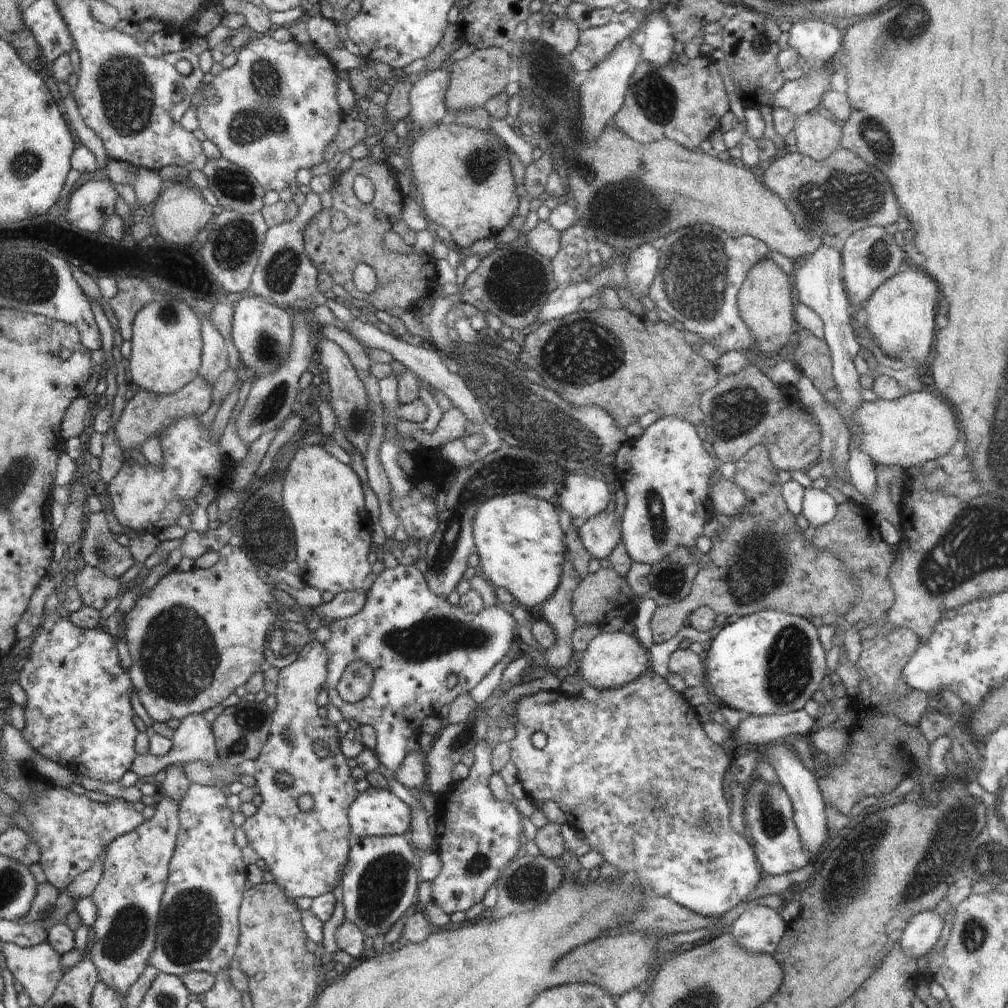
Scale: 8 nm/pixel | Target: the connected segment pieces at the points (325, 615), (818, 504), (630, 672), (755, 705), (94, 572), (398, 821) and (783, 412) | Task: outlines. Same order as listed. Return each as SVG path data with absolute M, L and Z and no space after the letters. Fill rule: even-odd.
M362 590L340 592L330 603L324 603L320 608L316 608L314 614L320 614L325 624L330 620L338 620L338 618L344 620L360 613L362 608L365 608L366 598L367 593Z
M807 487L804 490L802 514L818 529L818 526L834 521L837 504L825 490Z
M625 632L598 634L590 639L588 648L579 658L584 683L599 690L620 688L622 684L633 683L648 668L648 656L644 652L644 647L638 644L638 640L632 634Z
M776 608L743 615L724 626L704 658L706 687L727 708L765 716L804 709L826 674L824 648L808 619Z
M89 565L77 574L74 584L82 604L98 611L122 591L118 578L109 578L100 568Z
M370 787L364 790L354 800L349 818L355 839L407 834L406 830L410 828L410 808L386 789Z
M753 364L744 366L740 372L728 377L722 377L718 384L706 392L700 394L698 398L700 410L705 414L704 426L706 427L706 440L712 444L716 454L716 459L723 463L736 463L750 451L756 444L762 444L769 450L770 461L776 466L778 471L785 470L790 473L806 471L808 468L820 461L822 453L820 451L821 429L818 424L810 422L810 414L805 410L805 406L800 402L796 394L795 386L776 386L768 376L762 374L762 370Z

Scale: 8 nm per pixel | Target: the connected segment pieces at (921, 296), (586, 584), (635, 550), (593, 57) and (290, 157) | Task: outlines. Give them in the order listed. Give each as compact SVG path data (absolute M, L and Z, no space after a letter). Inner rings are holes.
M906 270L904 274L894 274L870 296L863 311L863 322L874 334L880 350L890 359L908 366L904 373L913 374L924 370L924 360L931 352L934 342L934 306L936 306L936 286L922 270ZM916 362L919 368L910 371L909 363Z
M611 567L600 568L594 574L588 574L578 588L574 590L572 614L576 618L577 627L588 624L597 625L604 620L604 614L616 608L624 608L624 604L638 606L638 598L625 578L616 574Z
M661 417L652 426L648 426L640 438L626 439L616 452L613 468L626 494L626 510L620 523L621 540L632 562L653 566L678 546L688 546L690 550L697 550L696 538L702 536L706 520L714 516L713 500L708 498L710 472L714 464L712 456L704 450L702 440L698 438L694 428L682 418Z
M608 22L604 26L594 26L579 32L578 46L567 57L570 66L577 72L592 70L600 64L618 42L632 38L634 33L625 28L620 22Z
M271 33L262 36L253 35L252 39L243 46L236 56L236 64L232 68L214 74L214 81L203 94L201 103L196 110L196 118L200 123L199 130L206 135L209 142L212 142L219 149L221 157L244 168L244 170L248 170L250 175L258 182L258 185L264 188L264 191L274 190L279 193L286 188L289 189L292 184L296 184L296 172L300 168L309 169L325 162L324 150L334 140L336 130L340 125L340 114L342 114L340 106L338 106L338 100L336 100L336 82L338 82L338 76L336 76L336 70L334 70L336 66L332 66L333 62L330 62L328 57L313 44L298 44L293 39L288 40L288 42L278 42Z

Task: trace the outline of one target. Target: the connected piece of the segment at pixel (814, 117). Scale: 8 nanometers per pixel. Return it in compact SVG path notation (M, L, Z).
M817 110L796 116L792 132L796 138L798 153L810 156L814 160L824 160L828 154L841 147L841 127L834 119L818 114Z

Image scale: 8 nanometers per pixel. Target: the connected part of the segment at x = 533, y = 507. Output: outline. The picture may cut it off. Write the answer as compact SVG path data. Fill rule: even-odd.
M522 492L494 496L478 508L472 522L476 542L475 552L480 557L479 573L495 588L505 588L514 599L528 610L546 602L560 586L564 559L568 557L565 530L561 528L560 511L555 502L544 501Z

